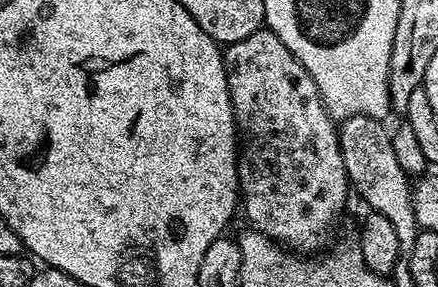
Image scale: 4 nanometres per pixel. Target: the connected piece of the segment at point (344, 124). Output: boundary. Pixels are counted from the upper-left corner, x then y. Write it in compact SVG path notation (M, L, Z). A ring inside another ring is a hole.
M353 115L342 121L338 127L339 145L352 191L359 194L370 211L384 214L385 218L388 218L397 233L400 253L406 256L412 252L419 231L414 197L410 179L396 159L391 140L392 133L383 123L385 122L378 117Z

